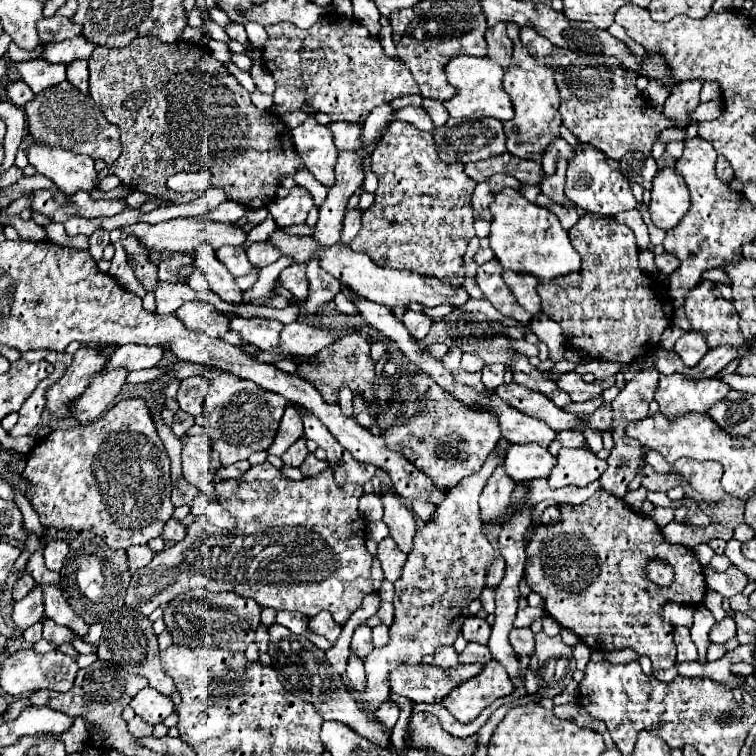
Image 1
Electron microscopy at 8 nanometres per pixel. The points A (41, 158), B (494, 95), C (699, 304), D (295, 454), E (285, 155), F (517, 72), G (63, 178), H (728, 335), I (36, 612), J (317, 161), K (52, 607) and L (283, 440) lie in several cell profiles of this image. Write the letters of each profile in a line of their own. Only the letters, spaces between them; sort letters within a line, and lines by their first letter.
A G
B
C H
D
E
F
I
J
K
L

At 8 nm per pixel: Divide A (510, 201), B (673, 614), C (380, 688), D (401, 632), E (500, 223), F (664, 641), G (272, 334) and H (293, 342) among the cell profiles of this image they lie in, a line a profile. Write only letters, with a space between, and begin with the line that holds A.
A E
B
C D
F
G
H

